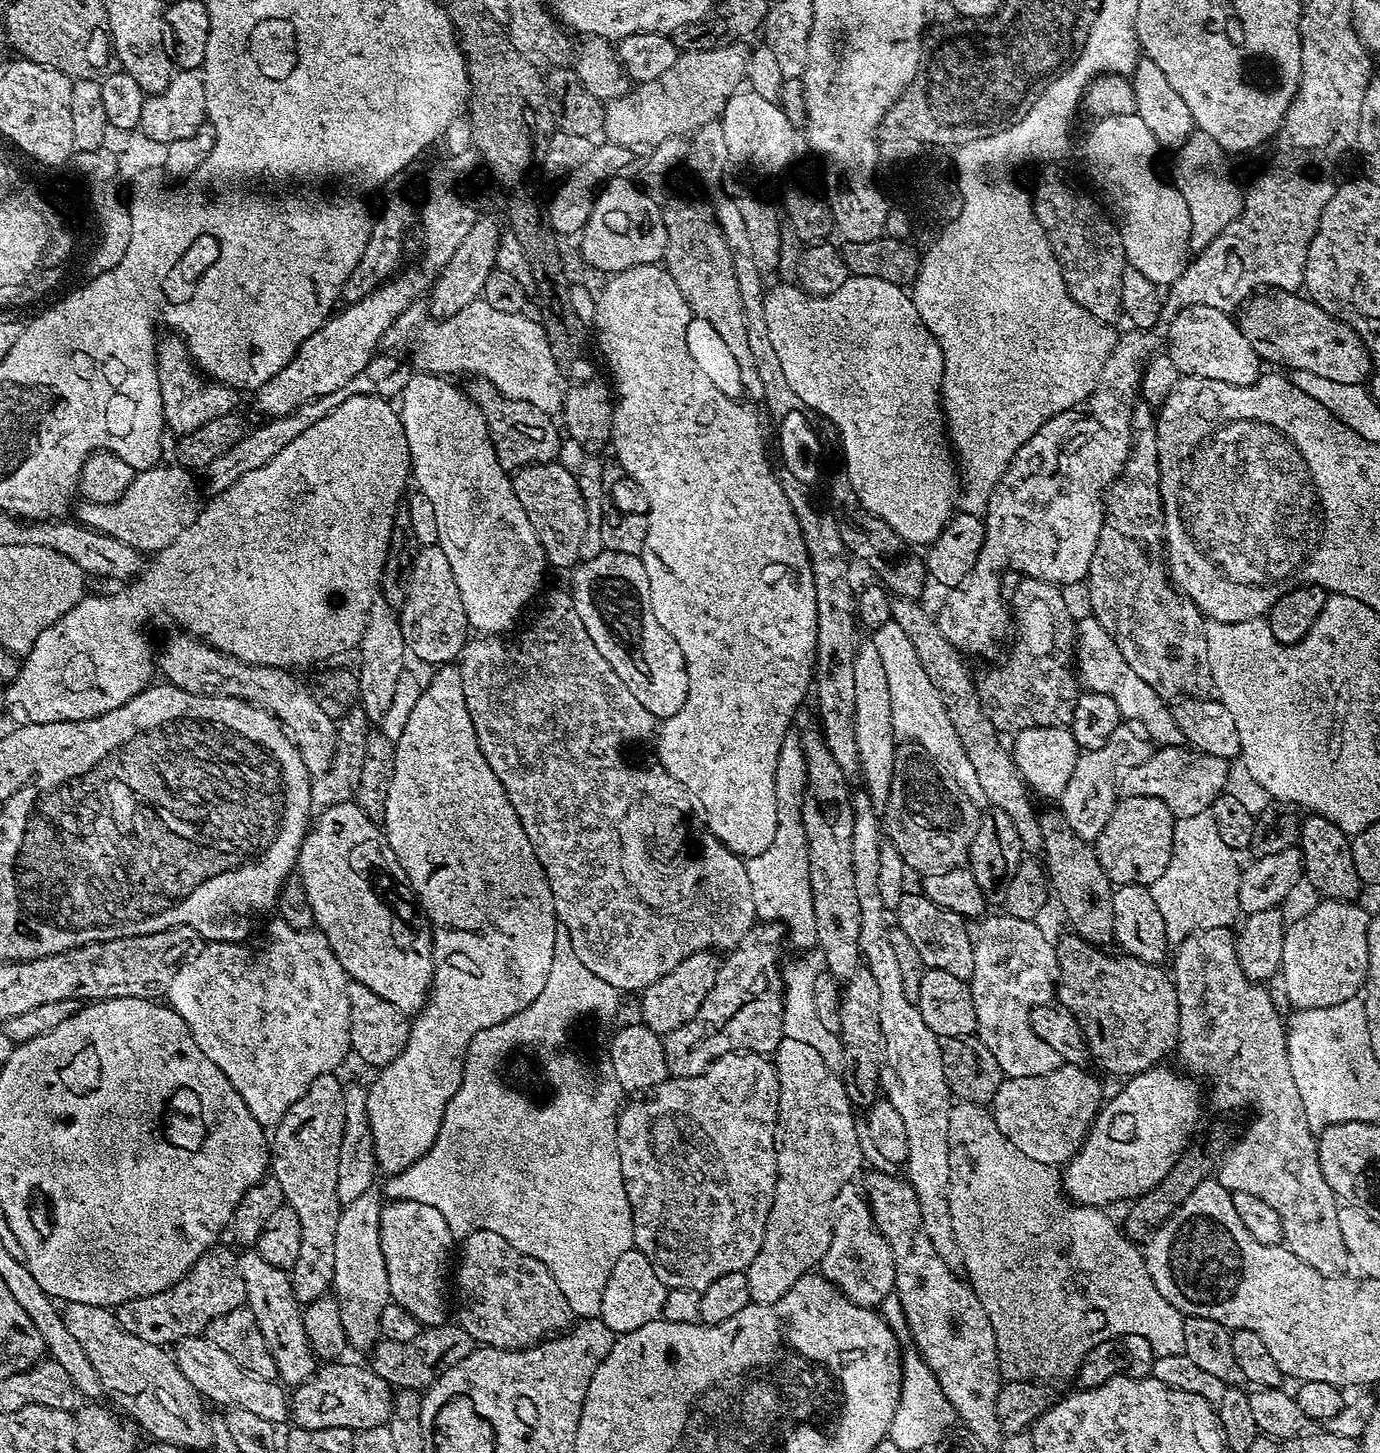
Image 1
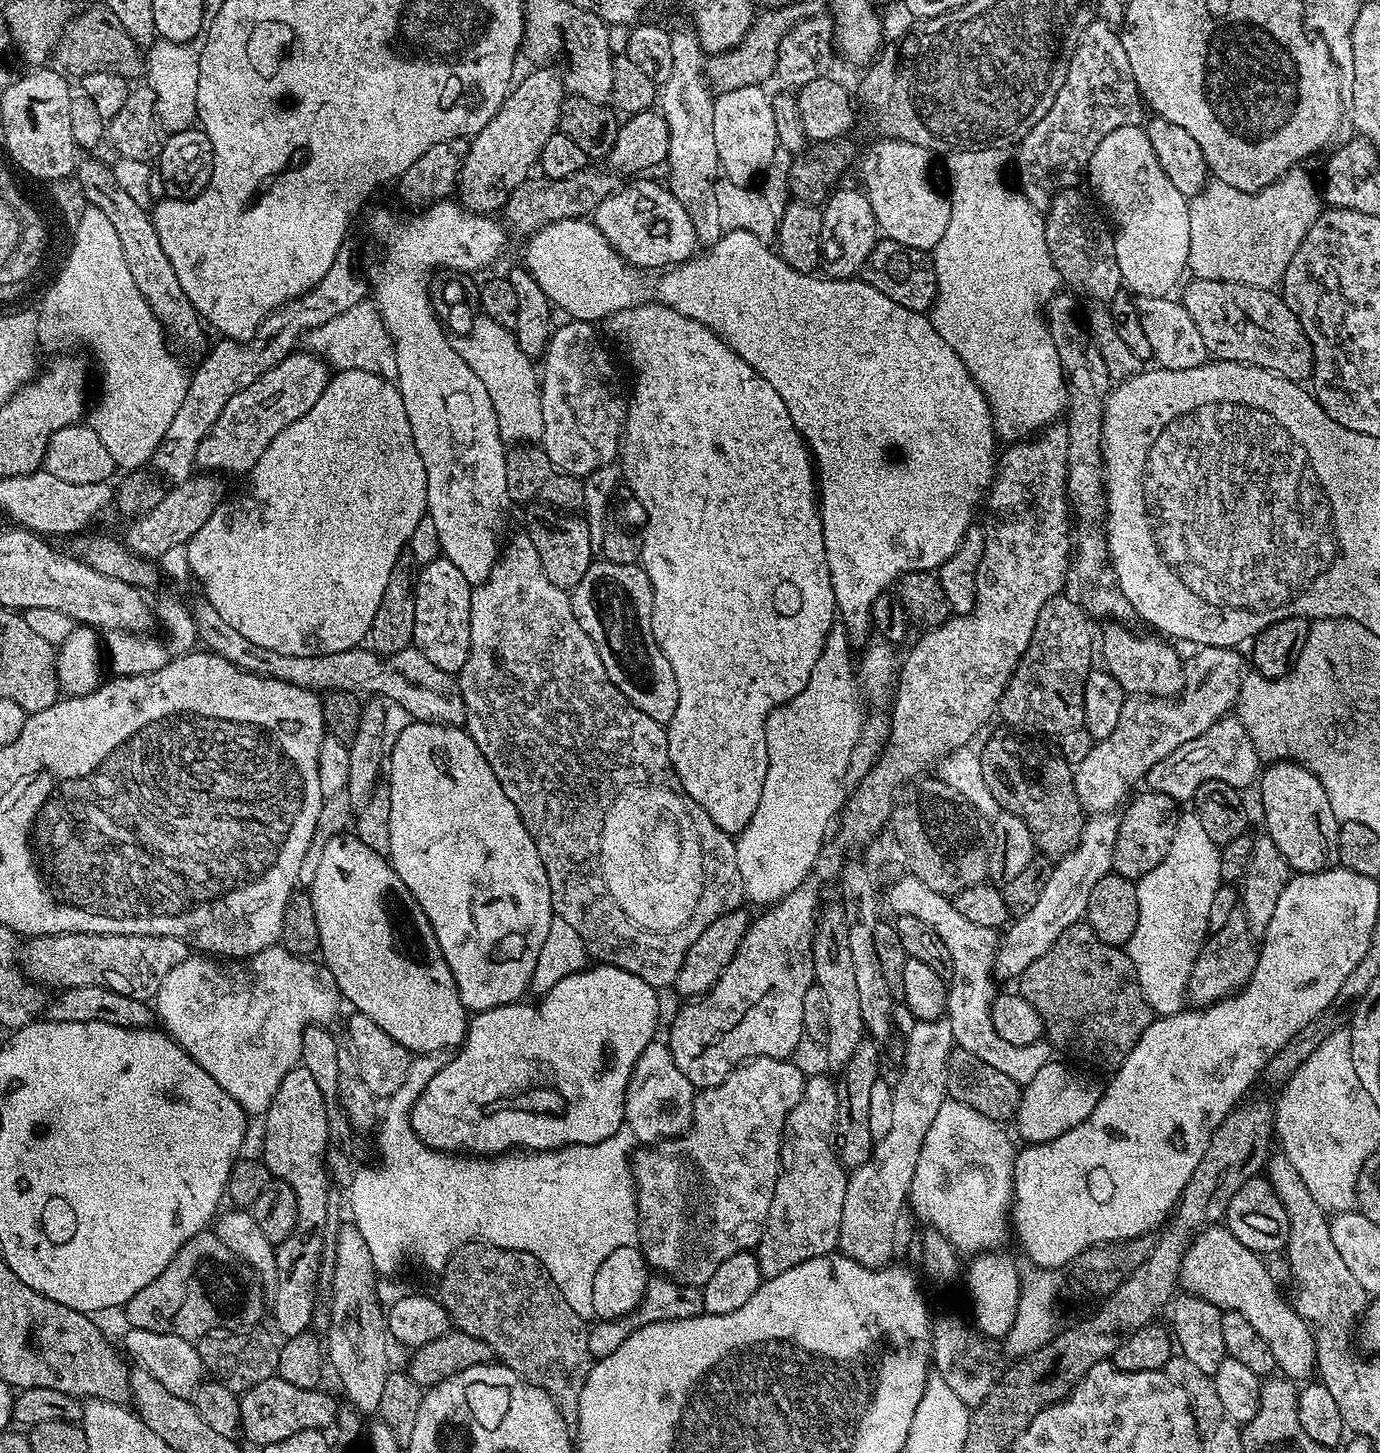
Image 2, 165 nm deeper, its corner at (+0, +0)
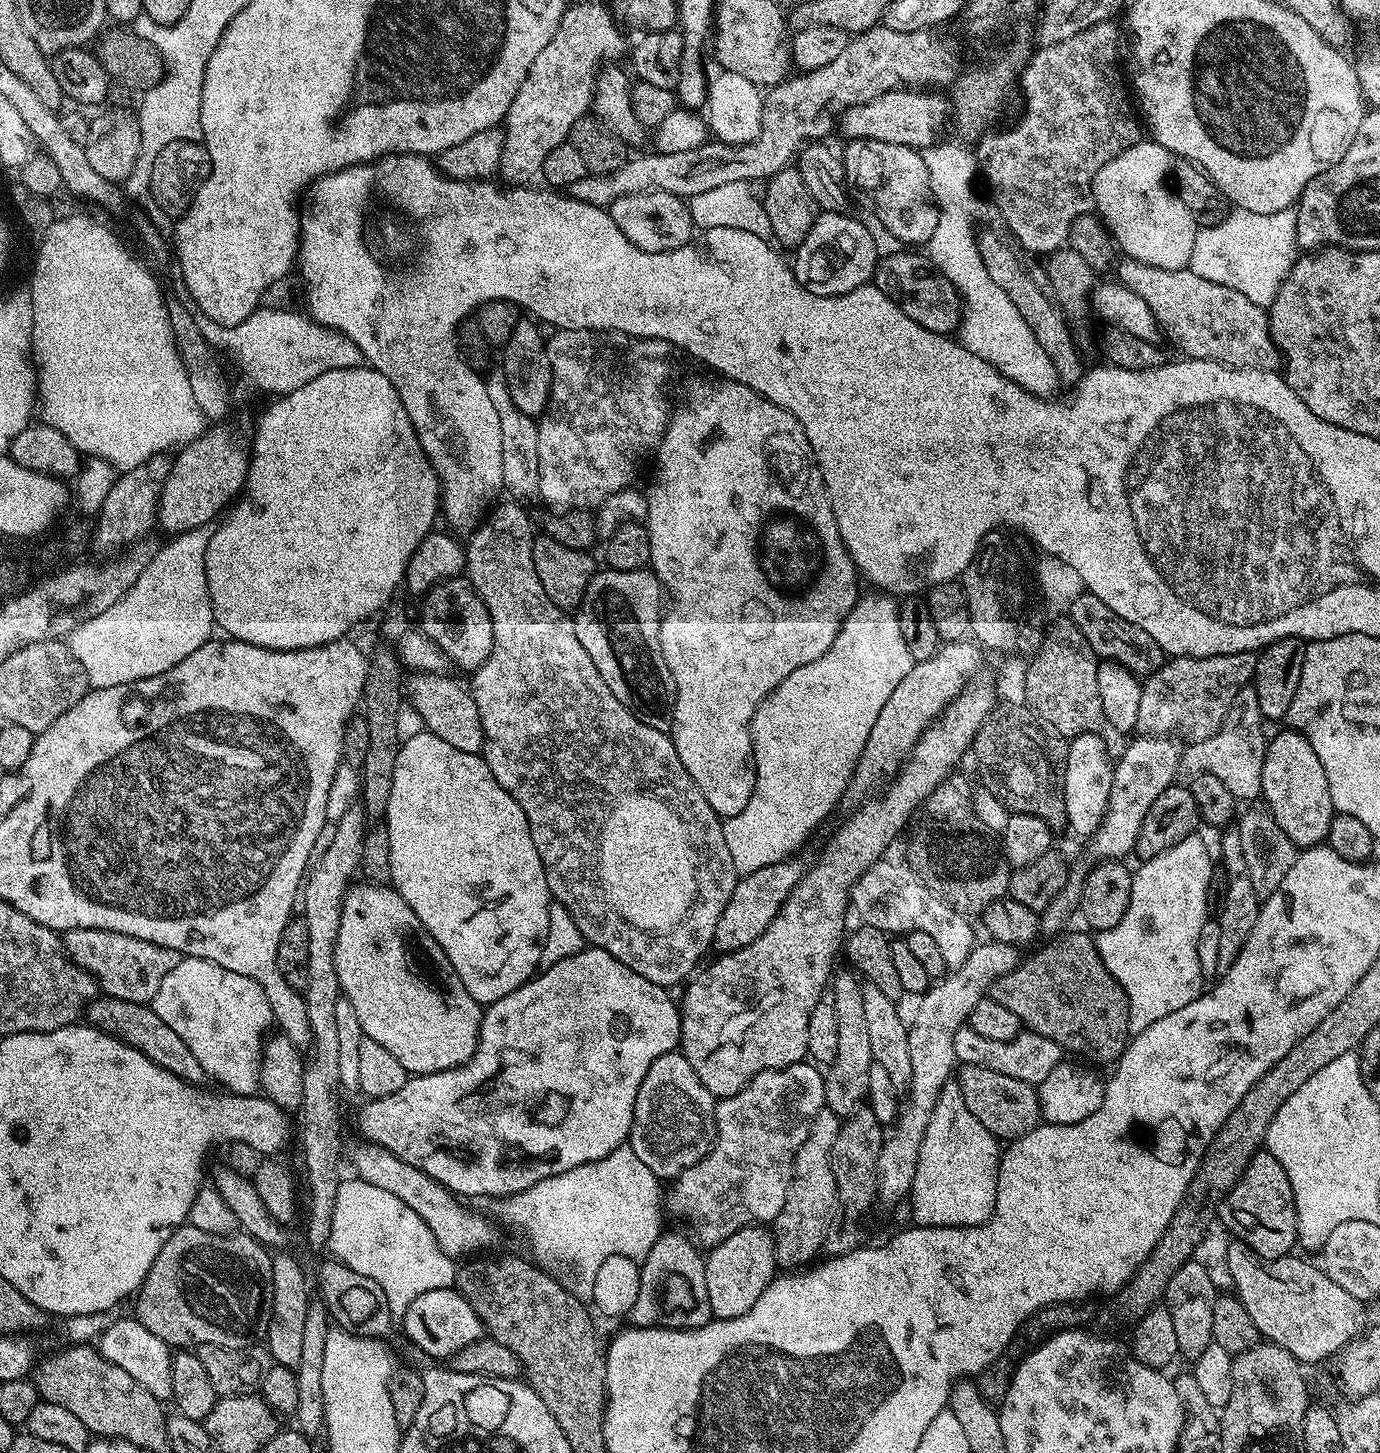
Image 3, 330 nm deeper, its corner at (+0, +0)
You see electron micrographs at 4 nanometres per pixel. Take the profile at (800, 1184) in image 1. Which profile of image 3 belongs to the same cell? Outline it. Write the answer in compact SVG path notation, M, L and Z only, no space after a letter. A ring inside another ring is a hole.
M825 1106L807 1125L806 1135L799 1141L796 1156L792 1159L792 1181L786 1202L770 1225L776 1263L781 1269L803 1269L813 1263L811 1260L816 1255L821 1255L824 1238L833 1223L832 1212L834 1216L838 1208L836 1179L832 1173L832 1147L834 1138L838 1138L841 1123L841 1117L835 1116Z

